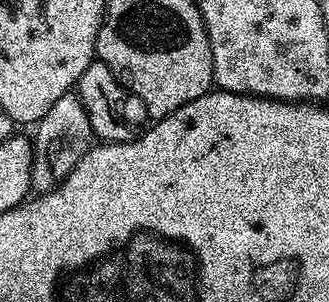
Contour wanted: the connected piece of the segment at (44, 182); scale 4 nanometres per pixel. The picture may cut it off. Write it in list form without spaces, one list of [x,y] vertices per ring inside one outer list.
[[[75,92],[62,95],[62,99],[58,99],[58,103],[54,103],[50,107],[50,111],[46,111],[46,115],[42,115],[42,119],[35,122],[34,130],[35,129],[36,137],[33,136],[31,138],[32,189],[35,190],[37,194],[49,193],[51,189],[57,188],[60,182],[66,179],[66,175],[70,175],[70,171],[80,162],[82,155],[88,152],[94,134],[90,127],[90,119],[86,115],[86,107],[82,107],[80,98]]]

